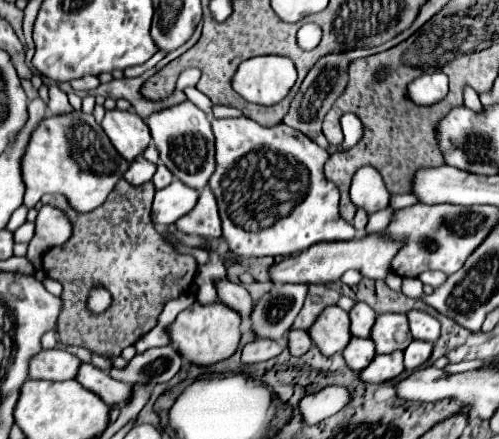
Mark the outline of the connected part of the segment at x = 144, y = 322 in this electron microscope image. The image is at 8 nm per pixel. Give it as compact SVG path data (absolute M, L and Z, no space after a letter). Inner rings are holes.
M120 180L108 194L106 202L92 212L76 212L62 194L46 194L42 198L42 204L52 204L64 210L74 224L72 238L66 244L56 246L48 254L44 254L46 276L58 280L64 286L62 292L64 308L58 318L58 340L64 346L82 346L106 358L120 356L120 352L126 346L134 346L144 334L148 334L156 326L156 318L160 316L164 304L184 294L194 282L198 270L196 260L192 256L178 254L168 242L164 242L150 220L150 206L154 192L156 188L152 186L152 182L146 182L144 186L130 186L126 180ZM94 286L104 286L114 298L114 302L102 314L92 314L88 310L88 292Z

